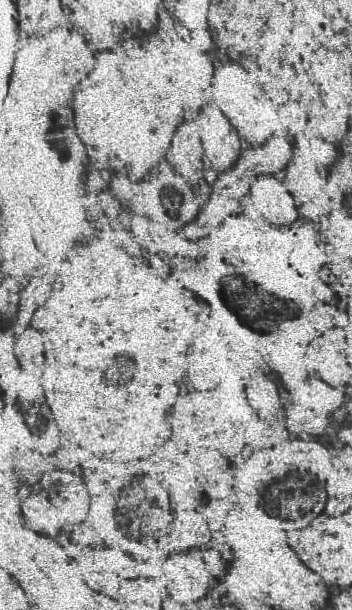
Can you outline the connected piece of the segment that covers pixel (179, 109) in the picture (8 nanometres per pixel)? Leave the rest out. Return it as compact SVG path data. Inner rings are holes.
M159 31L153 39L145 39L143 43L139 41L121 41L121 45L113 51L99 51L97 53L97 63L95 63L95 69L89 73L87 79L83 79L77 87L77 93L75 93L75 119L77 119L77 131L79 131L79 137L83 139L85 147L87 147L87 153L89 157L105 167L105 169L113 169L113 171L119 171L123 175L127 175L129 179L133 181L139 181L141 177L145 177L145 173L157 165L163 157L169 155L171 151L171 141L179 129L179 125L183 121L189 121L189 123L197 123L199 115L201 115L201 109L209 103L211 95L213 95L213 71L215 71L215 57L213 53L203 53L203 51L197 51L189 41L181 39L175 31Z

